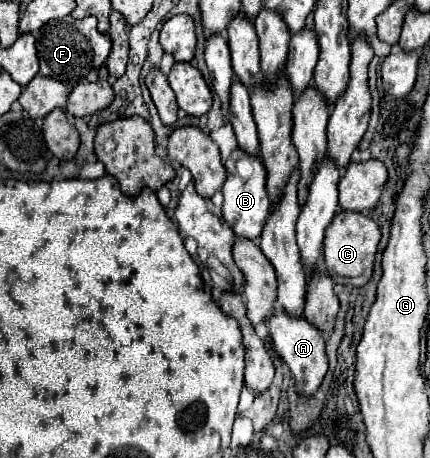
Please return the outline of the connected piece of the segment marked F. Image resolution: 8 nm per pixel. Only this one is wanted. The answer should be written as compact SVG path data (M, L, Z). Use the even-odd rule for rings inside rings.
M66 16L56 22L50 22L40 30L38 44L40 44L40 74L54 78L66 84L68 88L98 80L98 70L106 62L112 48L112 40L106 34L98 32L94 16L86 16L84 20L74 20L72 16Z

